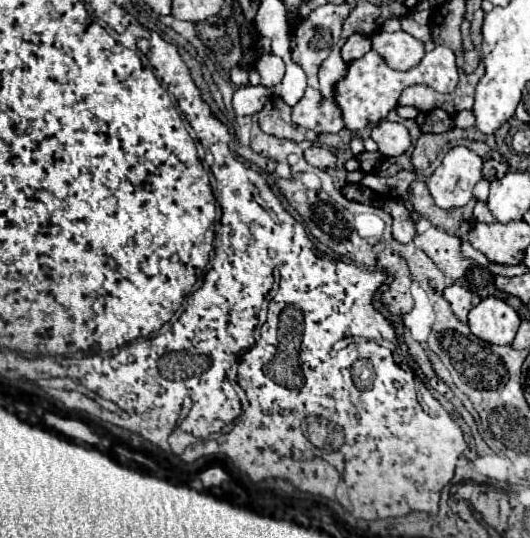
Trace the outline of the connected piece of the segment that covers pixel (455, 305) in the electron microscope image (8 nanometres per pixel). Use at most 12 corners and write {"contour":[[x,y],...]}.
{"contour":[[450,285],[444,299],[454,315],[468,323],[468,313],[480,303],[472,291]]}

